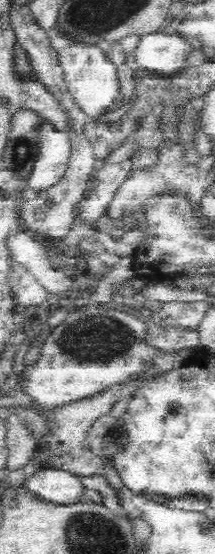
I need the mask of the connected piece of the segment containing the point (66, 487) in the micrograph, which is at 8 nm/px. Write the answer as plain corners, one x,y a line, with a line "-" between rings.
41,469
28,476
25,484
39,500
69,504
80,499
83,486
80,478
62,469

